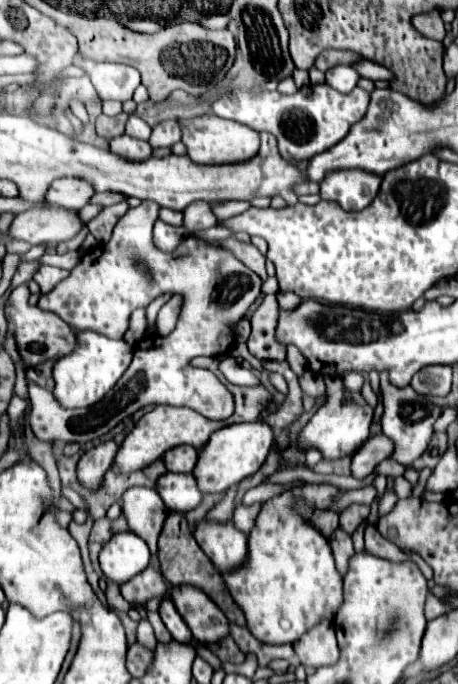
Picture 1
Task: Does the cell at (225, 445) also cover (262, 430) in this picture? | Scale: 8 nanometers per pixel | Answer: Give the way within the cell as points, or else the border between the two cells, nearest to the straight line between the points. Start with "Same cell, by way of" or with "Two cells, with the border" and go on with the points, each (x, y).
Same cell, by way of (239, 439)

